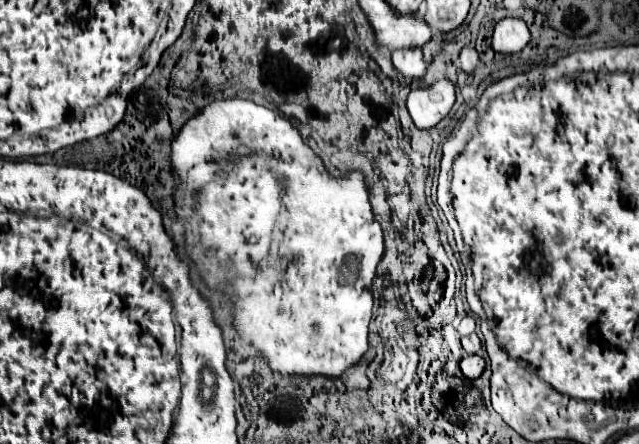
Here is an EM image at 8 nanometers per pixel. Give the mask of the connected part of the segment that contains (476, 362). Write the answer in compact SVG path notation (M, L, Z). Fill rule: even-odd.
M470 354L470 356L464 356L462 362L460 362L460 368L462 368L462 374L466 378L478 378L484 370L484 358L478 356L478 354Z

